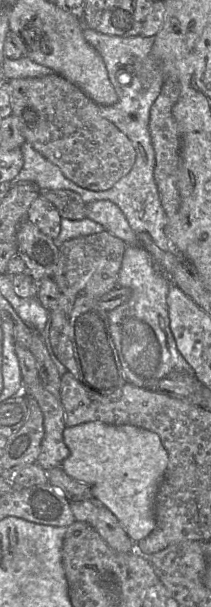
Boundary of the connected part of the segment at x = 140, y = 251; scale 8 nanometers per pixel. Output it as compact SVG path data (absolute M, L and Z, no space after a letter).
M138 245L126 247L118 273L117 285L131 289L131 296L125 303L107 312L111 337L118 352L125 381L139 388L153 390L159 380L171 373L194 373L178 351L170 329L167 305L170 280L166 274L162 276L157 271L155 272L150 254L143 247Z

